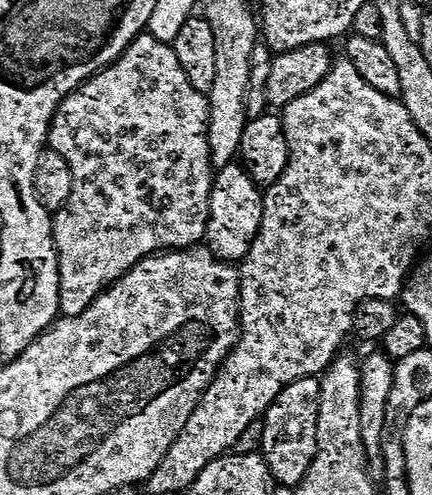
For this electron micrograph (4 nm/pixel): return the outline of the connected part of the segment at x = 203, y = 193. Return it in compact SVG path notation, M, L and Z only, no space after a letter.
M151 34L140 35L119 59L114 61L110 67L99 72L98 75L93 76L76 96L75 102L79 106L85 107L81 111L81 116L73 123L74 129L77 130L77 147L89 155L94 155L101 162L101 168L98 169L93 183L87 184L82 191L80 188L79 198L68 204L69 216L65 219L65 231L69 234L70 241L73 242L73 259L78 263L77 287L85 295L100 296L113 284L120 282L125 275L128 275L145 259L167 251L184 251L196 248L198 245L204 244L201 242L204 239L206 242L207 236L210 234L215 194L215 166L213 167L215 150L210 139L210 96L205 91L201 92L189 80L189 71L181 64L181 59L177 56L177 49L176 46L164 43L163 40L156 39Z

